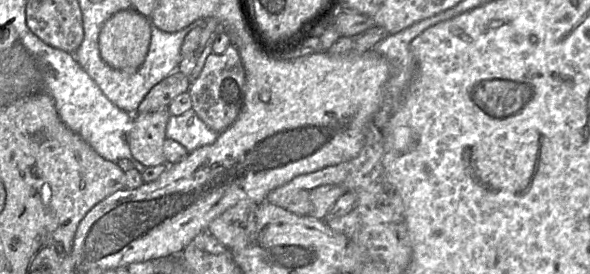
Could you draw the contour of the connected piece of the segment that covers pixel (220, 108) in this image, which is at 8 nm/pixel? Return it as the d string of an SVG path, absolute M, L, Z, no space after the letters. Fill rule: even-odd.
M230 44L223 54L209 55L188 92L192 109L211 130L220 134L229 128L239 117L245 101L245 71L237 48Z

